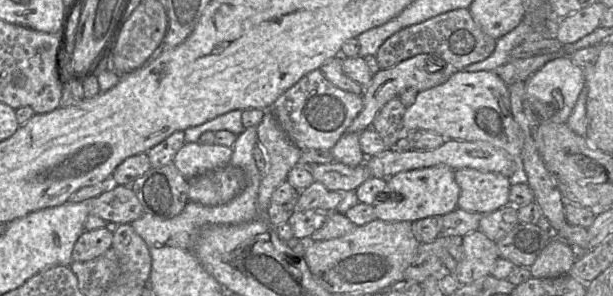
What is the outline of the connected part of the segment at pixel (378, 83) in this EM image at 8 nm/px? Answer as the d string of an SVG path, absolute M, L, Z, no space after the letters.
M422 53L404 60L391 68L379 69L378 72L373 74L370 84L364 88L361 94L363 99L362 110L352 121L346 132L360 133L364 129L370 127L380 109L389 100L398 97L402 91L408 88L414 88L420 92L422 90L430 89L446 82L450 76L456 72L456 69L447 64L442 67L438 60L443 59Z

